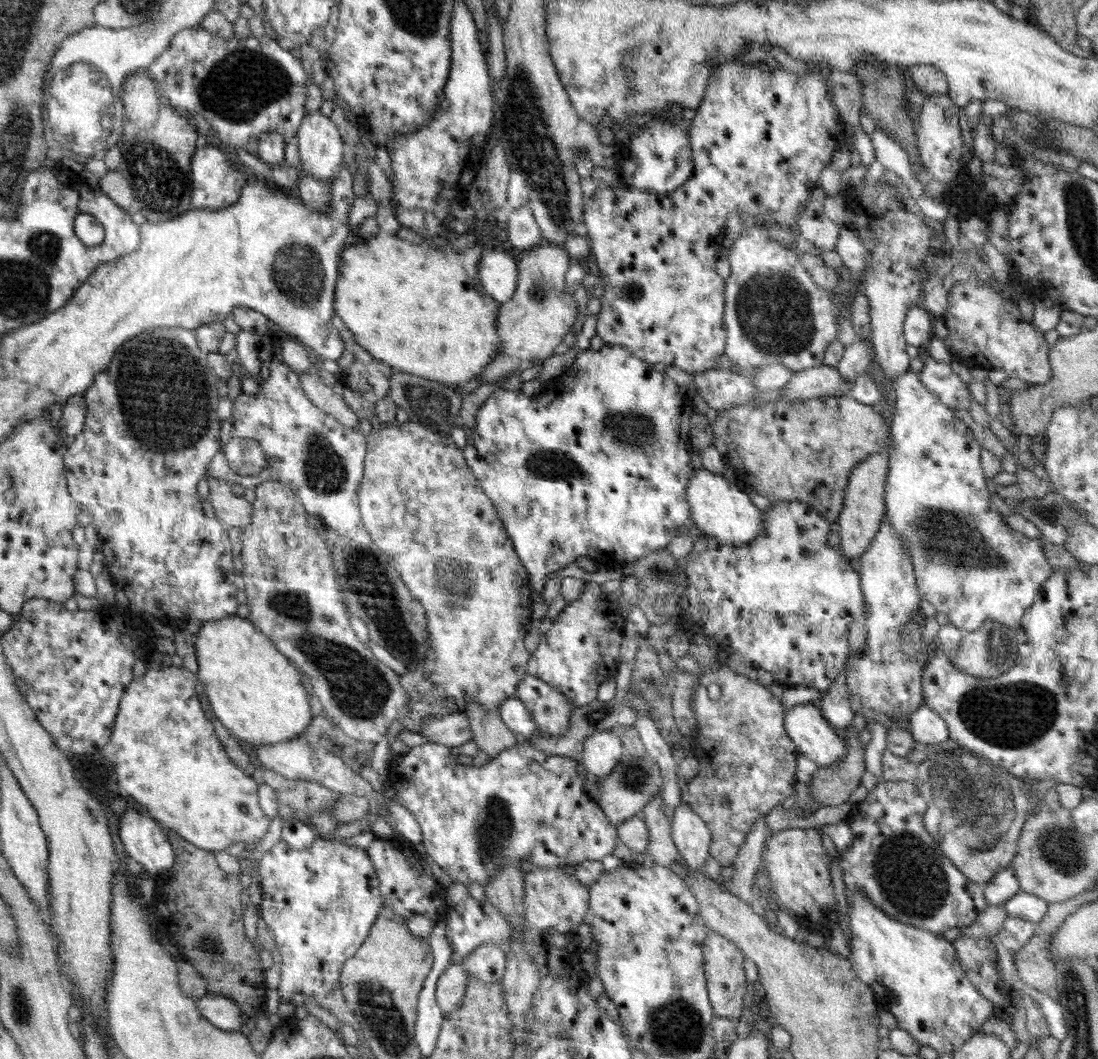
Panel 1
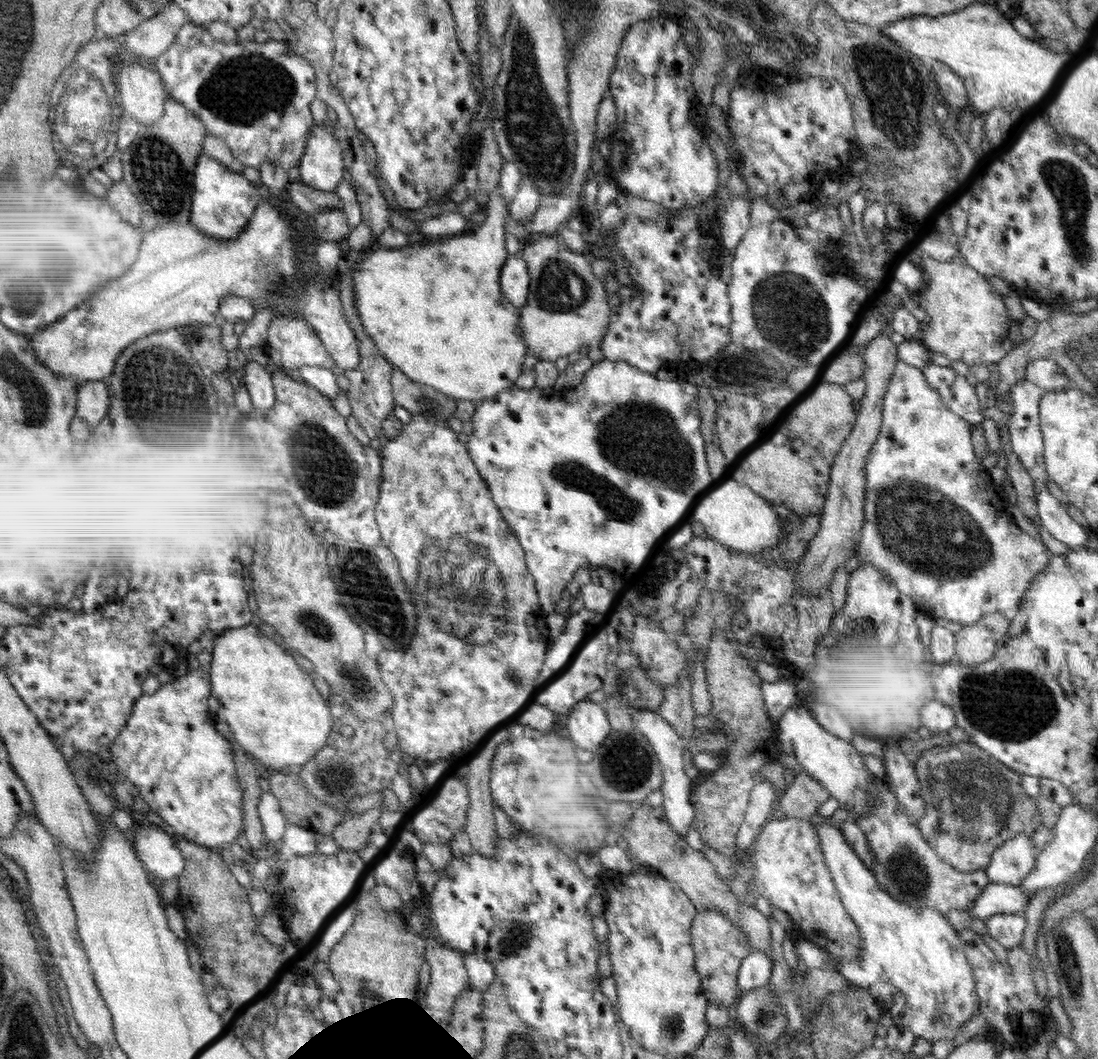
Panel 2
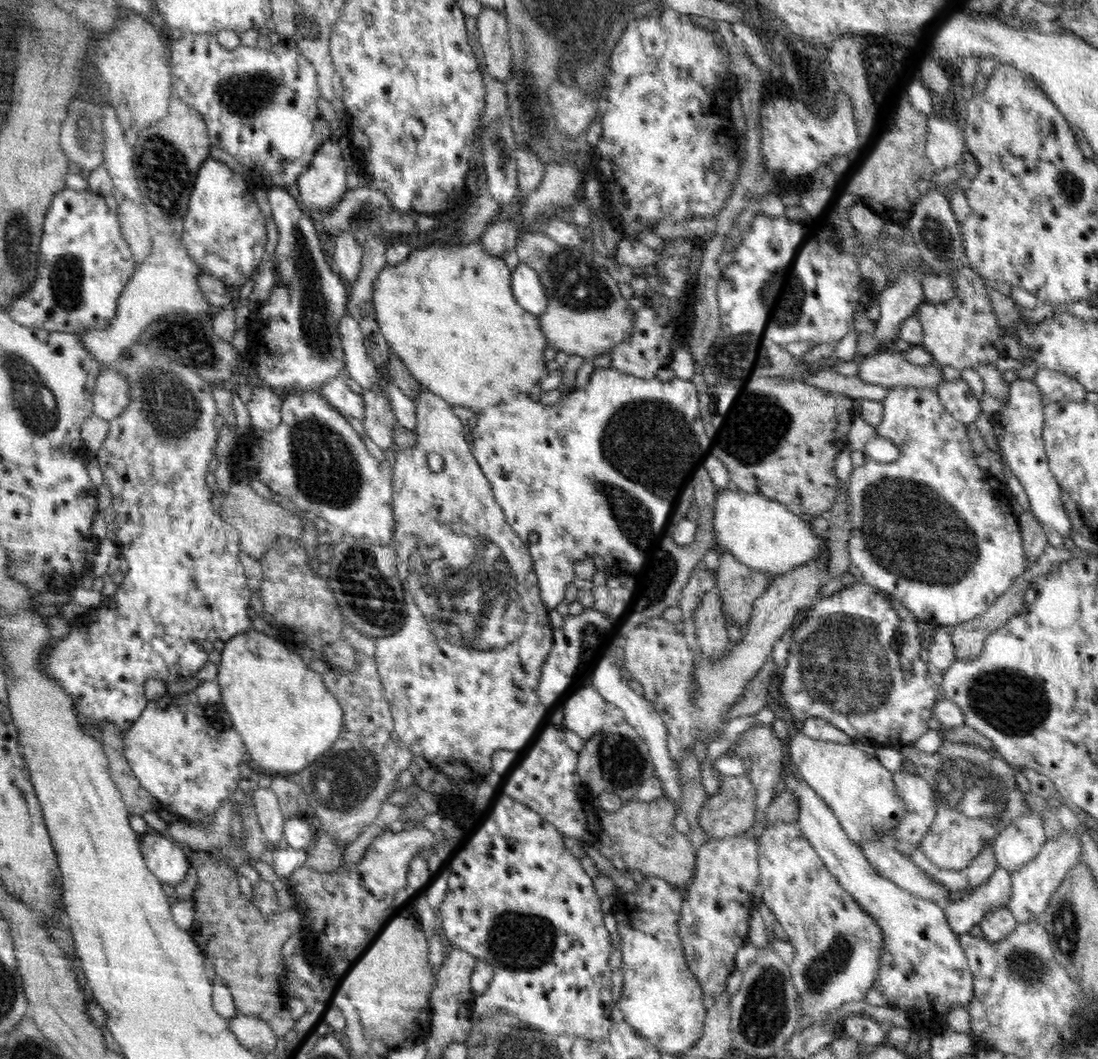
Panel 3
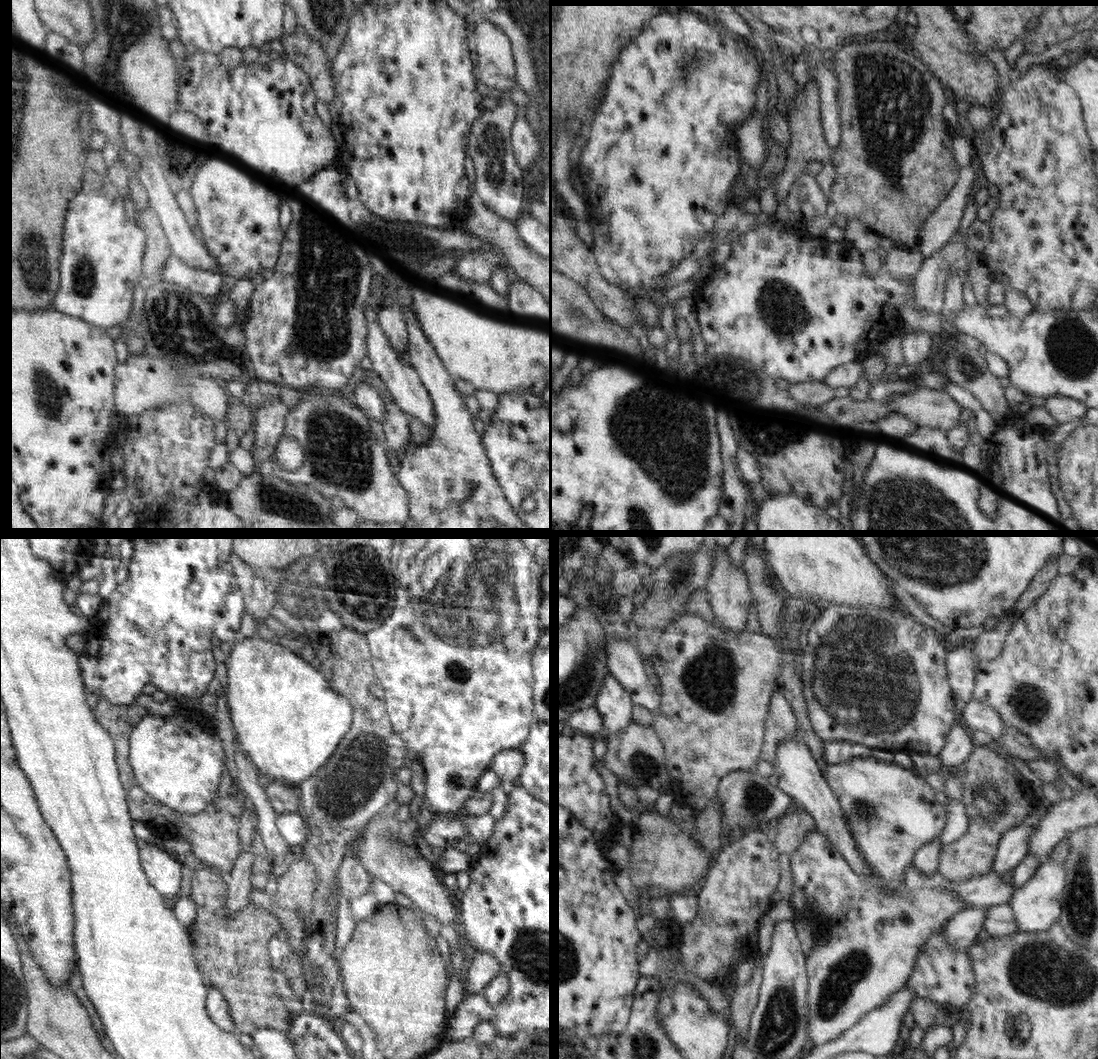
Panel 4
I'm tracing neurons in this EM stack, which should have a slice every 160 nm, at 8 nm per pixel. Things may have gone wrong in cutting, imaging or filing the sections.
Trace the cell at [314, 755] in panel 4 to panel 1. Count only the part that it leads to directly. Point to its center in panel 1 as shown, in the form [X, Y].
[256, 692]

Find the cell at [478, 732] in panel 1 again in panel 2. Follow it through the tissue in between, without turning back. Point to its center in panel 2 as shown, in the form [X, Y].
[480, 829]

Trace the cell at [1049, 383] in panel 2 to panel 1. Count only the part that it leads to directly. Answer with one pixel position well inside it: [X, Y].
[986, 331]

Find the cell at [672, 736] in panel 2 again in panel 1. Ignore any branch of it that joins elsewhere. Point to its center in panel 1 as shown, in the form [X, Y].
[692, 838]

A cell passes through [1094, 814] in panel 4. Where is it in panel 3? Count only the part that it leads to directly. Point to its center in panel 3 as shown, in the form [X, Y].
[1017, 847]

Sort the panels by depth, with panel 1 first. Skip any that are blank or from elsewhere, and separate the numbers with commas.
1, 2, 3, 4

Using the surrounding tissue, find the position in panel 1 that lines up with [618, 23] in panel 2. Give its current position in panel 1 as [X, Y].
[613, 19]

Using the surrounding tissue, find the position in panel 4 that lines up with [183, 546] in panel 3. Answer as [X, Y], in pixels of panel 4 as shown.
[182, 546]

